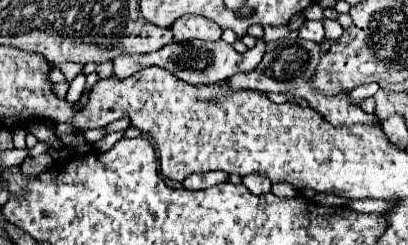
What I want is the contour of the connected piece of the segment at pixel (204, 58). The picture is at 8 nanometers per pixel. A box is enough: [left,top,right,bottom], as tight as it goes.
[112,40,266,86]

